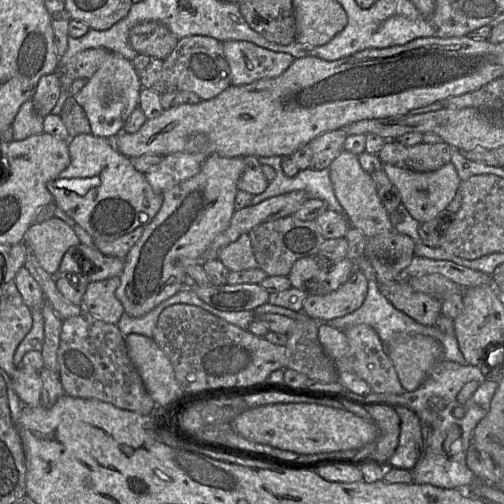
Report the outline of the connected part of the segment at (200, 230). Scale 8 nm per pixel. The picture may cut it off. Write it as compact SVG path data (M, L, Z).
M210 154L195 176L173 186L163 194L162 206L154 219L144 226L144 232L124 258L124 269L115 295L131 317L142 317L163 301L183 289L183 259L201 260L211 243L226 230L235 210L237 183L245 168L244 157L222 157Z

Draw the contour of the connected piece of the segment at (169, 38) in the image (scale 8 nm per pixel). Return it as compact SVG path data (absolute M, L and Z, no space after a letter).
M144 21L130 30L129 41L138 54L164 59L174 50L179 38L161 22Z

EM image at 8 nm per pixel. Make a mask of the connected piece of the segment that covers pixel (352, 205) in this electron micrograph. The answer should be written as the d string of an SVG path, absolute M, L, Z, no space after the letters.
M343 150L330 164L329 173L335 196L350 226L361 230L367 238L394 230L390 216L377 194L372 175L363 170L358 155Z

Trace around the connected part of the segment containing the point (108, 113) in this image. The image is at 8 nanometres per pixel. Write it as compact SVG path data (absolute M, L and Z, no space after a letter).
M110 52L101 67L88 79L87 84L74 98L87 114L91 134L109 138L123 132L127 119L139 105L139 94L142 88L132 61Z

